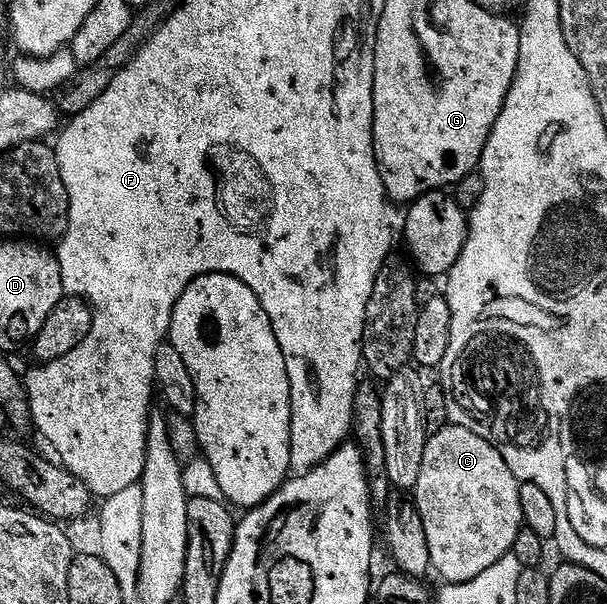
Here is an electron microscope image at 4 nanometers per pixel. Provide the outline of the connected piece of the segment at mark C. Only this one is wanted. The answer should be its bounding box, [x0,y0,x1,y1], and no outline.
[413,422,525,584]

